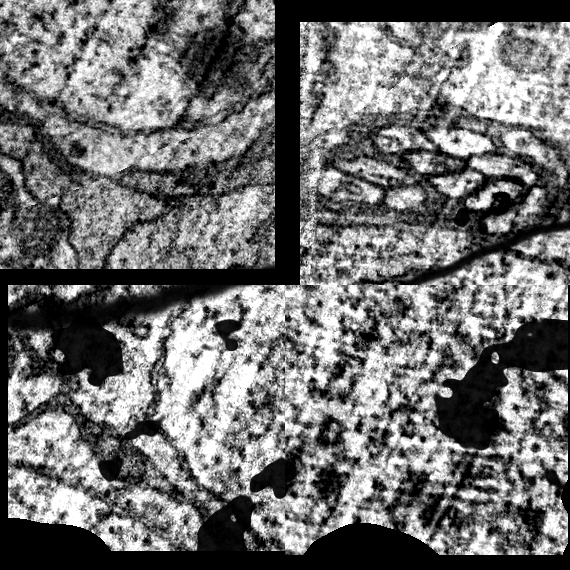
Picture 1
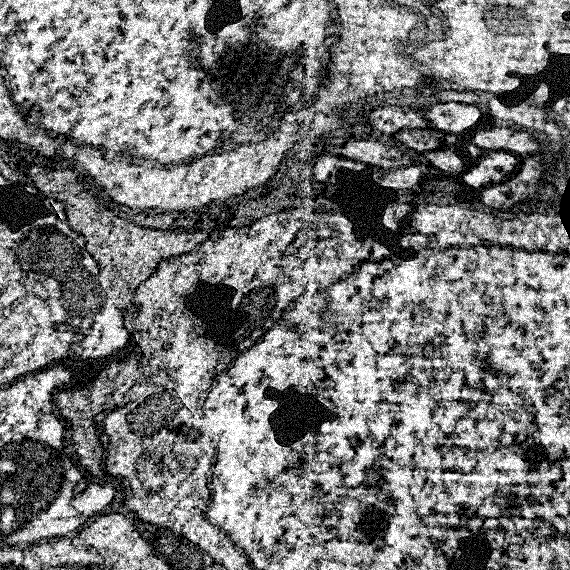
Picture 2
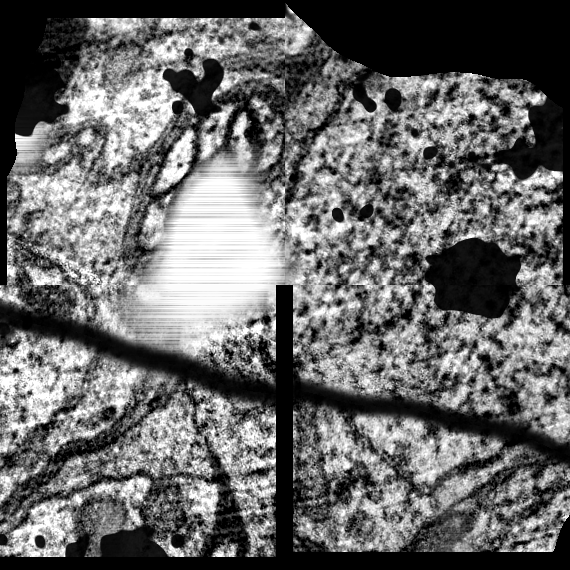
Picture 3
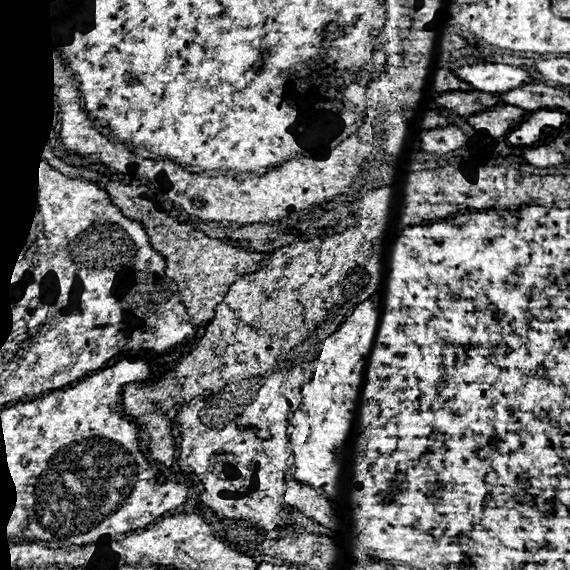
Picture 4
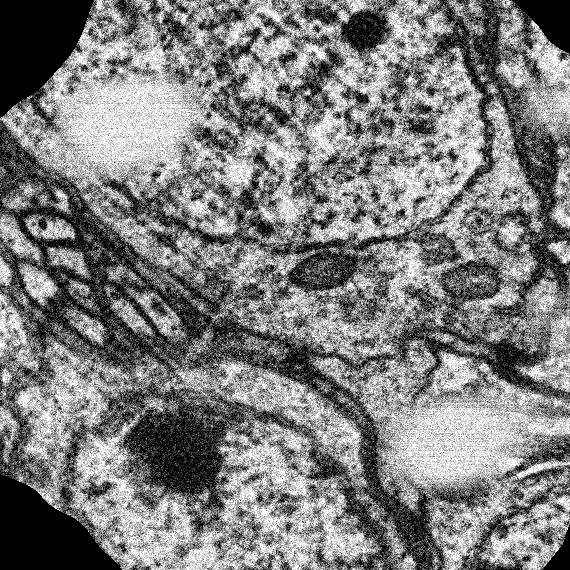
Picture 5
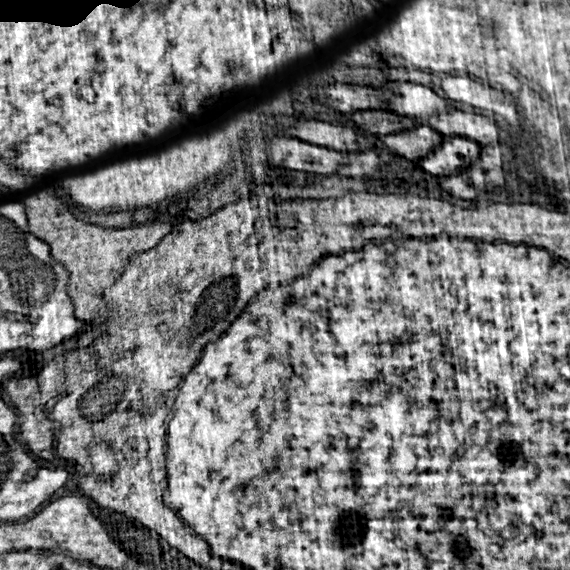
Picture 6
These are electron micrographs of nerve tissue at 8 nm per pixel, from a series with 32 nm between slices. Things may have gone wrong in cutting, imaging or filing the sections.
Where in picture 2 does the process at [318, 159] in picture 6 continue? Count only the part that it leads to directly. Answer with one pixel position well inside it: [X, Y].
[329, 169]

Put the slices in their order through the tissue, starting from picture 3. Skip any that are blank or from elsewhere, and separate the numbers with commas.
3, 4, 1, 2, 6, 5

